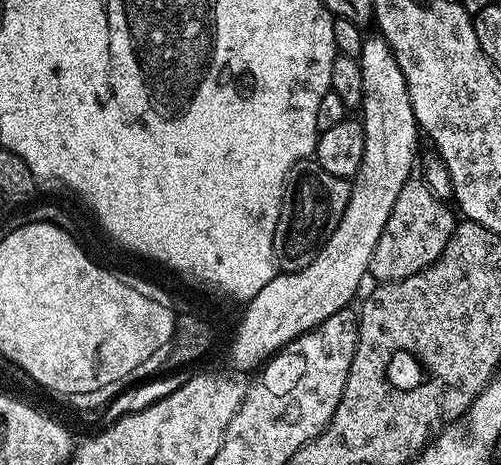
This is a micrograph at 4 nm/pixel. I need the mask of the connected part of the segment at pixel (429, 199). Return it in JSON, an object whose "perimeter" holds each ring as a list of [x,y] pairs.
{"perimeter":[[[409,179],[398,194],[394,211],[378,235],[374,255],[370,259],[369,274],[380,283],[401,281],[415,273],[421,273],[427,265],[433,265],[444,254],[446,243],[454,228],[453,210],[447,209],[441,198],[435,197],[420,179]]]}

